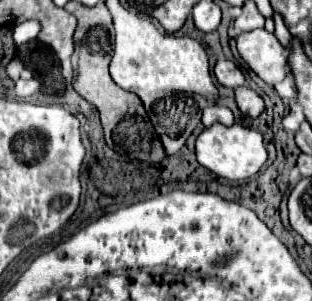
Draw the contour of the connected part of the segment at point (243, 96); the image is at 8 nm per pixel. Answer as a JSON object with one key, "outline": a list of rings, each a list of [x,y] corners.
{"outline":[[[238,86],[238,88],[234,88],[234,94],[236,94],[236,104],[242,110],[242,114],[256,118],[264,110],[264,100],[252,88]]]}

